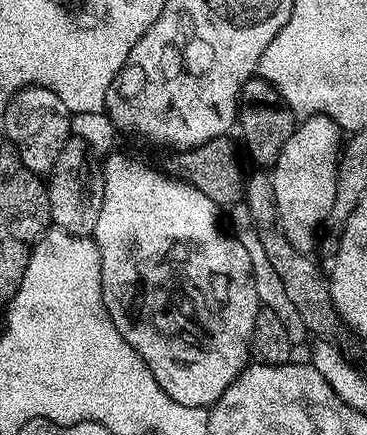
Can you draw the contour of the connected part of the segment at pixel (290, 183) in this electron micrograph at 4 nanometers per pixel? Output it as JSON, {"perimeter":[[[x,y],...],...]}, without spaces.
{"perimeter":[[[310,115],[304,118],[295,128],[295,132],[285,141],[277,161],[270,172],[271,188],[277,201],[279,214],[278,230],[291,242],[293,249],[304,253],[314,252],[315,234],[319,226],[330,220],[333,209],[333,197],[337,197],[337,165],[341,150],[341,128],[325,115]]]}

